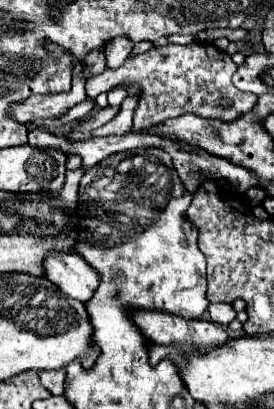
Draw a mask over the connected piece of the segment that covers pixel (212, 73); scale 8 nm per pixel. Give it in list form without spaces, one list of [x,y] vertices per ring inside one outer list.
[[[191,42],[187,46],[167,44],[139,56],[129,56],[121,68],[105,70],[105,74],[117,76],[123,84],[135,82],[141,86],[141,100],[133,116],[133,130],[139,132],[189,112],[201,118],[219,118],[223,122],[241,118],[255,106],[257,96],[241,92],[231,84],[235,70],[237,64],[227,52],[211,44]]]

